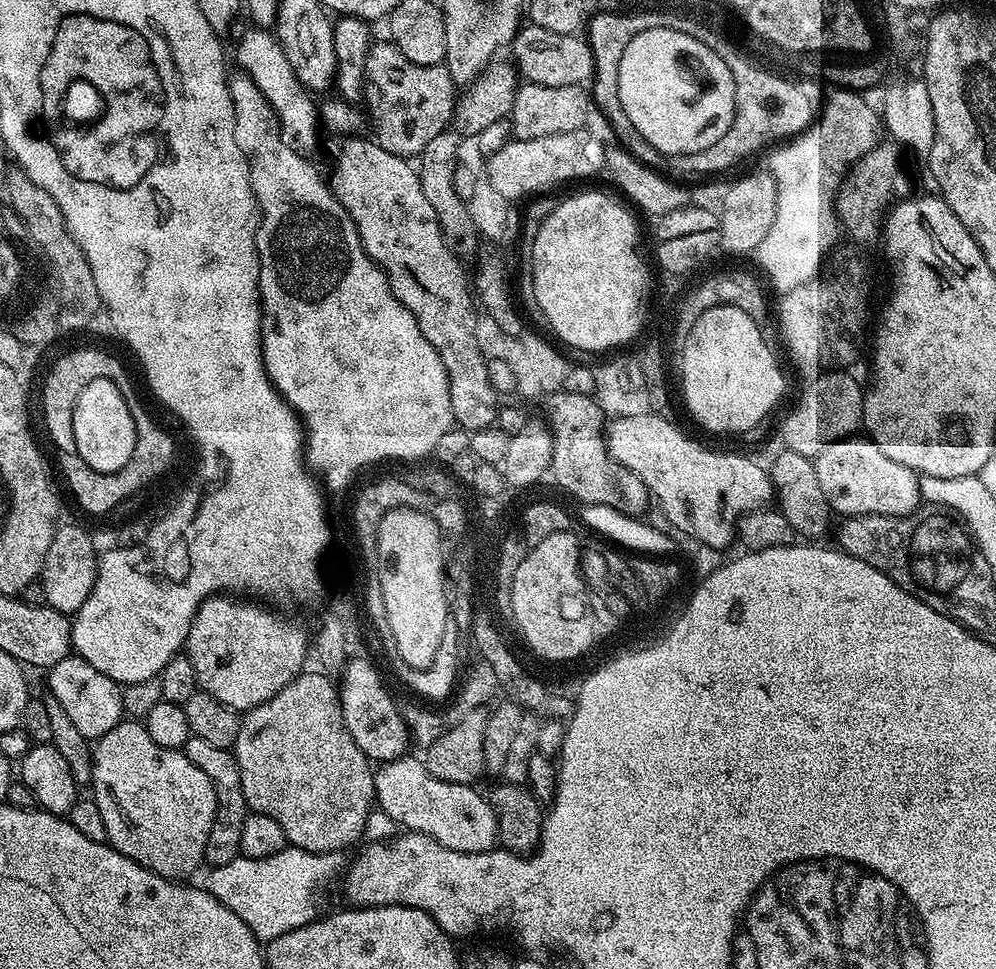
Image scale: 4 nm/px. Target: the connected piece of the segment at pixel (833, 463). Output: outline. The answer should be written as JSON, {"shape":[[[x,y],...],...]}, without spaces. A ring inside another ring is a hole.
{"shape":[[[856,439],[835,440],[814,457],[819,485],[833,513],[841,512],[844,518],[870,514],[909,516],[921,507],[920,476],[902,466],[902,462],[886,458],[872,439]]]}

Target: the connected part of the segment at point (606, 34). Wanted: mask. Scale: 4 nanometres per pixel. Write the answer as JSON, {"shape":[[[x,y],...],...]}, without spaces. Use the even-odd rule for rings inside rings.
{"shape":[[[607,10],[595,13],[593,19],[589,19],[586,26],[586,39],[591,48],[593,62],[593,79],[590,84],[590,98],[593,105],[600,110],[608,122],[615,138],[621,147],[632,146],[634,131],[633,122],[627,117],[622,108],[621,99],[618,96],[618,66],[620,64],[622,50],[632,41],[633,36],[645,32],[647,29],[672,28],[680,32],[680,16],[639,16],[627,18],[615,15]]]}

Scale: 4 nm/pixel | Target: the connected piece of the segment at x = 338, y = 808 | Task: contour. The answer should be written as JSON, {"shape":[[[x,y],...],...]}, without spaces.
{"shape":[[[305,670],[301,672],[285,688],[278,690],[278,694],[274,694],[274,698],[270,698],[262,706],[258,706],[247,713],[240,721],[234,751],[242,774],[242,794],[246,798],[249,809],[258,814],[266,814],[266,818],[274,818],[274,822],[278,822],[278,826],[282,826],[291,847],[301,848],[307,852],[325,854],[324,852],[336,852],[339,848],[348,848],[360,835],[362,837],[365,835],[368,827],[368,815],[374,810],[376,798],[374,768],[368,757],[362,754],[362,750],[358,750],[354,738],[350,738],[350,730],[346,726],[342,706],[340,705],[339,687],[322,671],[315,670],[315,672],[311,672],[311,670]]]}

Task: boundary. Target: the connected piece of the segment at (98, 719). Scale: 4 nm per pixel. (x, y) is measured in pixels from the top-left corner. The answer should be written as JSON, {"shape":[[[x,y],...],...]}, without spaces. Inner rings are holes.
{"shape":[[[70,654],[62,658],[54,667],[47,669],[48,676],[47,691],[58,698],[59,704],[66,709],[66,714],[74,722],[74,726],[89,742],[95,742],[105,736],[114,726],[120,723],[124,716],[122,706],[121,685],[117,684],[102,670],[94,670],[90,662],[86,662],[78,655]]]}

